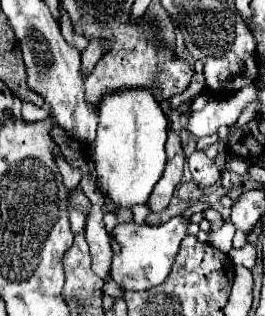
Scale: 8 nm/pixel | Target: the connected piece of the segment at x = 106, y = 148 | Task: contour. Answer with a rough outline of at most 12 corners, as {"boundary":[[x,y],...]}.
{"boundary":[[147,88],[99,104],[99,190],[145,204],[165,168],[167,118]]}

